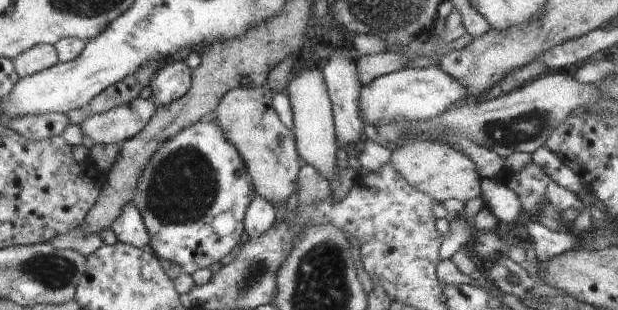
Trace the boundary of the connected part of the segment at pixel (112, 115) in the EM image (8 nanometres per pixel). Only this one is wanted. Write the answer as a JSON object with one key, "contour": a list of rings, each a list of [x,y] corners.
{"contour":[[[138,97],[101,114],[92,114],[80,125],[88,143],[120,144],[141,131],[158,107],[151,98]]]}

